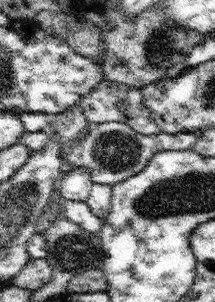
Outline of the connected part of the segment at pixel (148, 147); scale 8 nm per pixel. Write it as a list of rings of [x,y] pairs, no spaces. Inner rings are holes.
[[[114,121],[90,124],[88,130],[88,133],[85,132],[78,137],[80,140],[78,144],[72,144],[72,140],[65,141],[61,135],[51,130],[40,132],[25,131],[20,140],[24,142],[24,145],[30,151],[38,152],[46,143],[54,139],[62,144],[61,156],[66,156],[63,160],[70,161],[73,167],[85,167],[89,169],[93,183],[113,186],[115,183],[142,171],[157,151],[192,150],[199,136],[196,133],[172,135],[162,131],[144,135],[138,133],[129,125],[126,125],[126,123]]]

